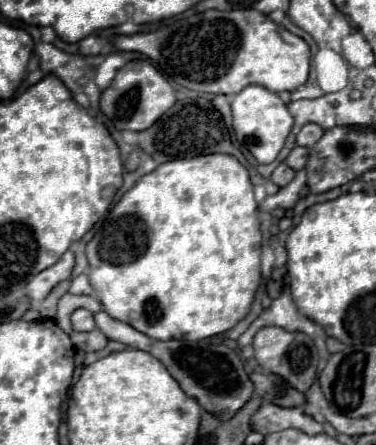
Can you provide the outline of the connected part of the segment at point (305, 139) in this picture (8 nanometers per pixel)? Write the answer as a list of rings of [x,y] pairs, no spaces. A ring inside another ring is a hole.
[[[308,123],[308,125],[304,125],[304,127],[300,129],[300,133],[296,135],[296,143],[302,145],[302,147],[312,147],[312,145],[316,145],[316,141],[318,141],[322,135],[324,135],[324,129],[322,129],[320,125]]]

